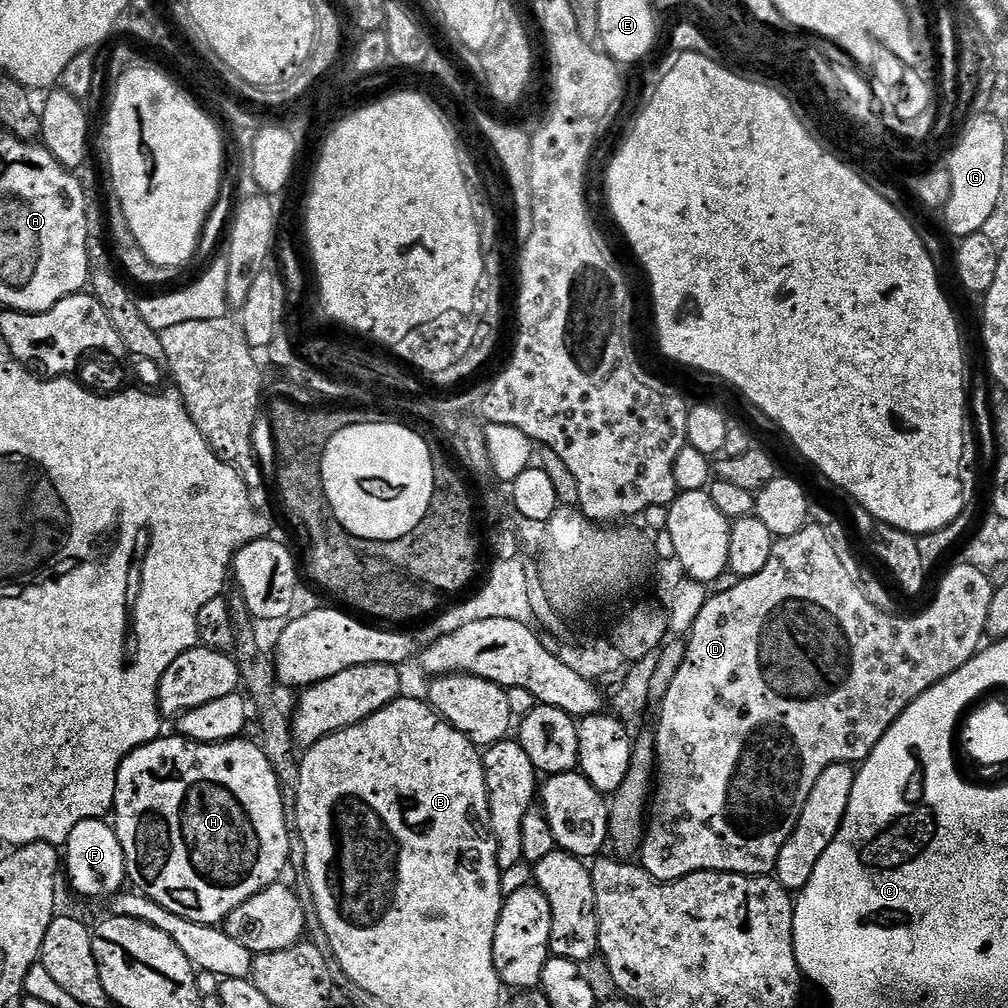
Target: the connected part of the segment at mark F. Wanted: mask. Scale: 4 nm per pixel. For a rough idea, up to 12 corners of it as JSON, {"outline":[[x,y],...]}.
{"outline":[[107,819],[78,822],[63,845],[80,896],[125,887],[122,842]]}

